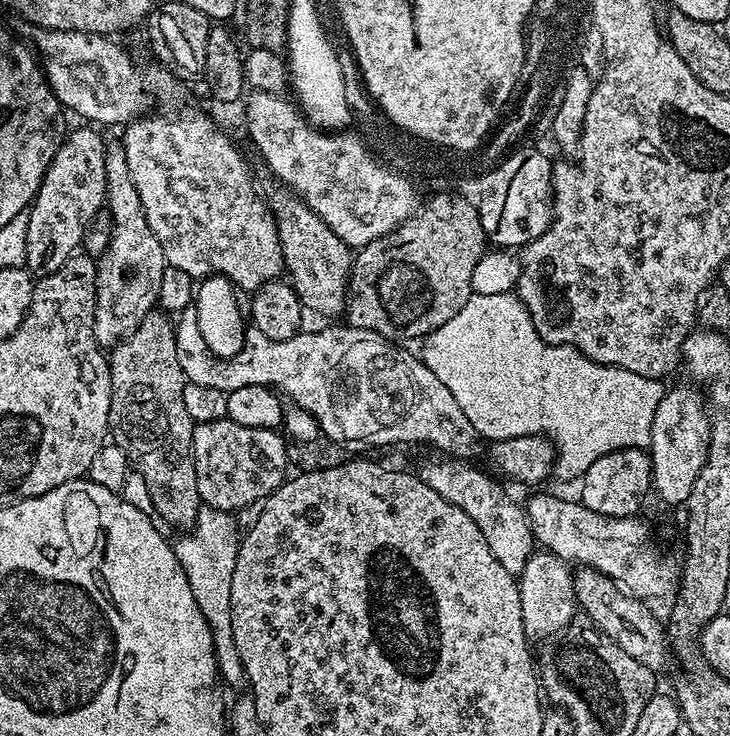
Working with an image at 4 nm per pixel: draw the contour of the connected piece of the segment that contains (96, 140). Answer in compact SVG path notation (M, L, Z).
M84 126L88 128L76 128L72 133L65 135L60 141L60 149L54 154L54 158L50 162L50 166L46 170L44 175L44 181L40 183L40 189L36 192L36 197L32 199L30 205L30 211L27 213L28 225L26 226L26 258L24 259L25 265L29 272L32 273L33 277L39 278L42 276L49 276L54 274L60 267L70 259L71 256L77 255L80 243L84 240L84 223L88 224L94 217L96 217L100 210L105 207L108 191L106 190L106 154L108 148L104 140L95 132L97 129L92 126Z

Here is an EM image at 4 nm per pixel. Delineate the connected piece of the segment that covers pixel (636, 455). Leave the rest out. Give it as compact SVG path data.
M622 448L610 450L610 454L602 454L579 477L579 503L586 505L594 514L602 514L610 518L626 518L636 516L644 504L644 495L652 488L652 458L643 448Z

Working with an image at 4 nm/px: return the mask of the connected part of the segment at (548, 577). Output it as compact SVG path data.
M547 550L533 551L526 566L520 571L518 583L522 598L522 622L529 641L544 642L549 638L559 637L564 629L577 619L578 605L572 574L573 569L565 561Z

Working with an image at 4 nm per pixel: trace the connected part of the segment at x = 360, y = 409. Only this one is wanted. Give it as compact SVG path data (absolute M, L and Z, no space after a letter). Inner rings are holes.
M189 306L179 313L178 319L175 321L174 327L176 330L176 357L178 358L178 366L182 366L182 374L185 381L198 386L210 386L213 390L222 390L229 393L234 390L239 390L241 386L266 386L273 390L279 390L285 397L289 396L291 403L298 408L305 408L314 419L320 424L320 430L325 436L329 436L337 442L349 442L348 440L361 440L364 444L430 444L440 450L449 450L449 455L458 458L468 458L473 450L478 434L474 430L473 423L470 422L466 414L462 411L462 406L454 399L454 394L450 393L438 376L434 374L428 366L424 364L423 359L412 352L407 352L407 347L401 346L399 343L387 340L382 334L371 332L365 328L354 328L347 323L341 322L337 328L320 328L317 332L307 332L301 330L297 332L294 338L286 338L285 340L271 340L266 338L266 334L262 334L262 330L246 327L245 344L242 346L238 354L233 357L218 357L211 352L206 346L205 339L202 338L201 331L198 330L198 316L195 314L194 307Z

